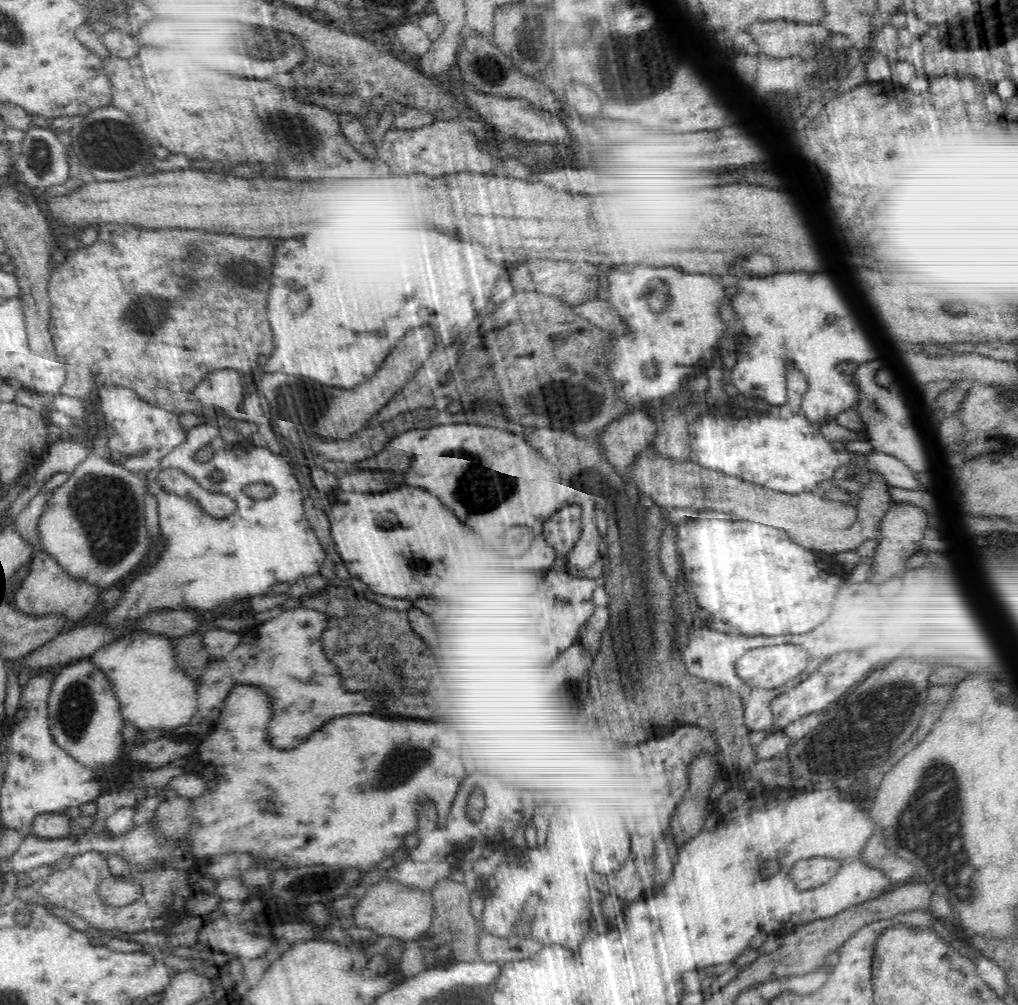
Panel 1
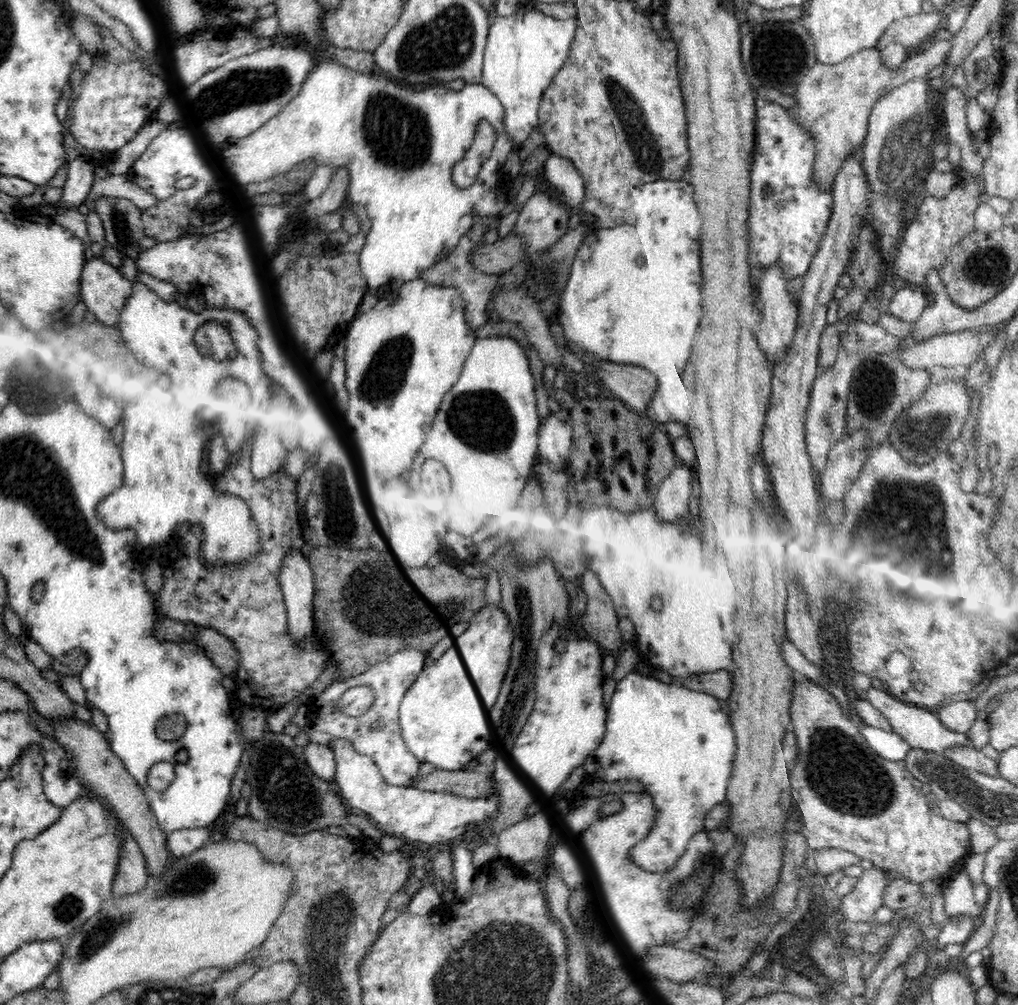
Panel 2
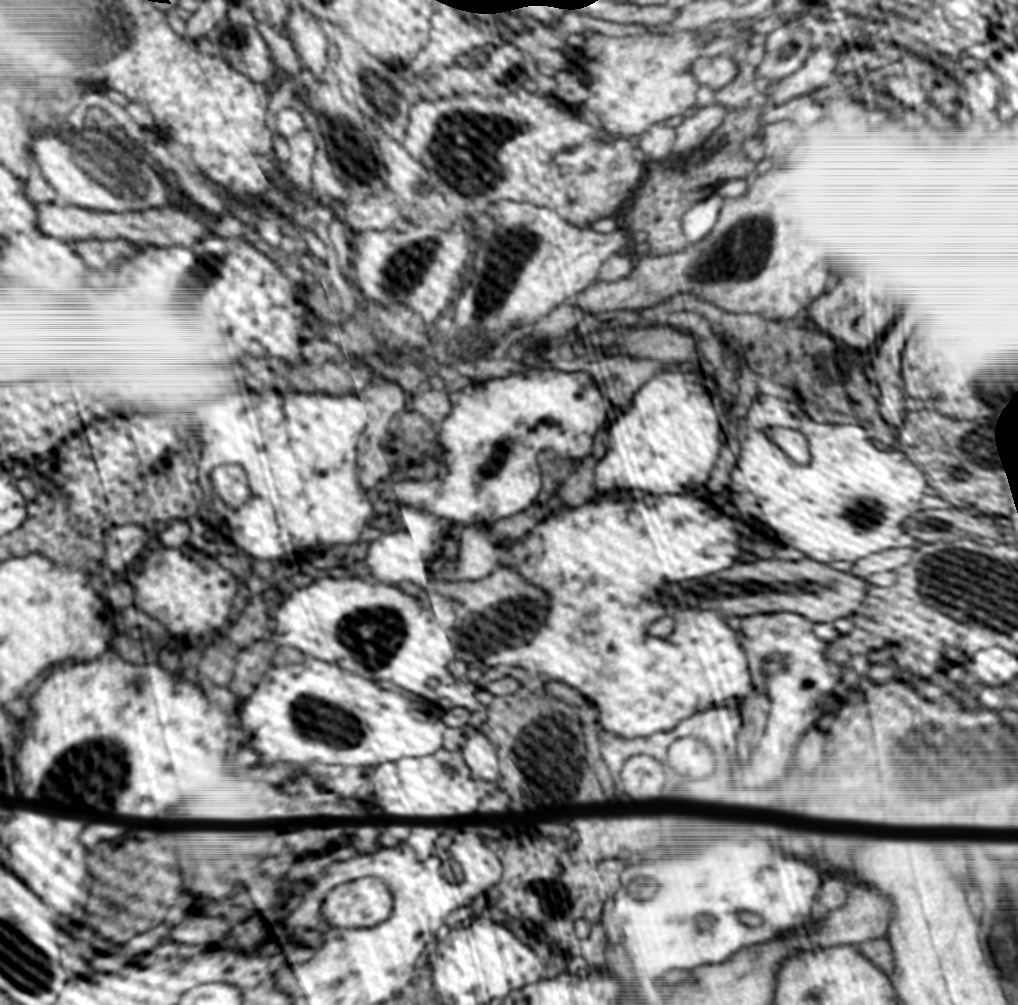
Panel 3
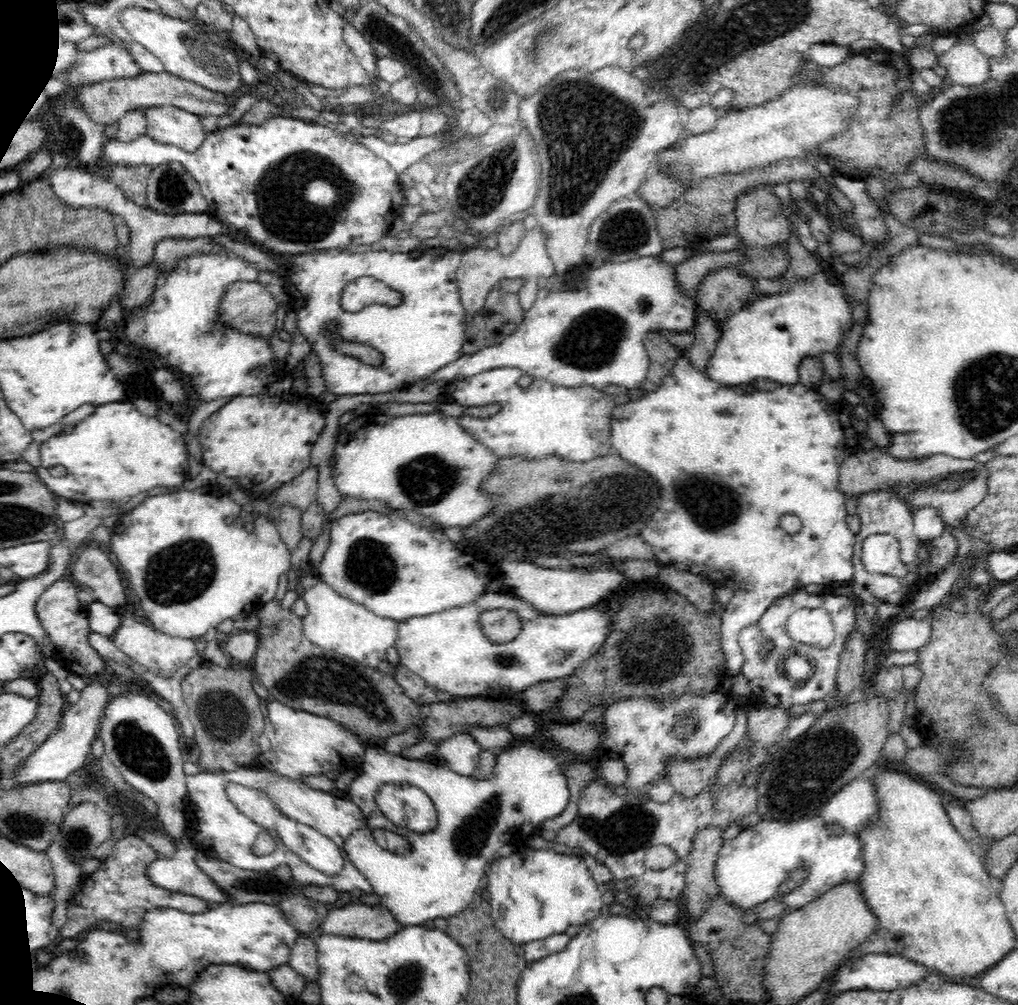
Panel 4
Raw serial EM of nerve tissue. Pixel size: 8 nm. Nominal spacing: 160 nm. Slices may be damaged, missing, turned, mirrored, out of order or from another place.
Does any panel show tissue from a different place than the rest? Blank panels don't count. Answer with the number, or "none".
none

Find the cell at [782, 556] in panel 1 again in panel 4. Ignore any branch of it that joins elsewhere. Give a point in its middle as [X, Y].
[731, 465]

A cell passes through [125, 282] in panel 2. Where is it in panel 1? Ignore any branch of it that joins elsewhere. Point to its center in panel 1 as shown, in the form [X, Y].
[391, 909]

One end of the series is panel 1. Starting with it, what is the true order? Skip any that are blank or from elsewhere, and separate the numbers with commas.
1, 2, 3, 4

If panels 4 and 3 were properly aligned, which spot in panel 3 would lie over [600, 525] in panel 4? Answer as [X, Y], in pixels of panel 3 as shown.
[488, 652]

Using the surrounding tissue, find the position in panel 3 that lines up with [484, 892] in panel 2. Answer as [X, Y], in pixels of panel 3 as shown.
[897, 602]

